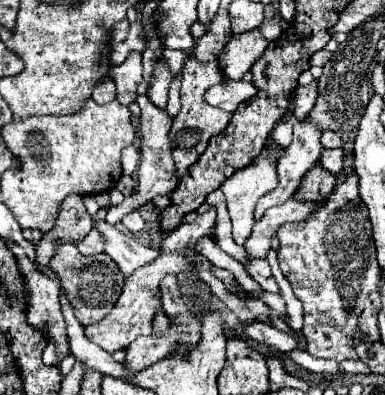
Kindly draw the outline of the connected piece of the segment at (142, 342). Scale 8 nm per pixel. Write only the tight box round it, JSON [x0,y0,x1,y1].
[123,325,177,369]

